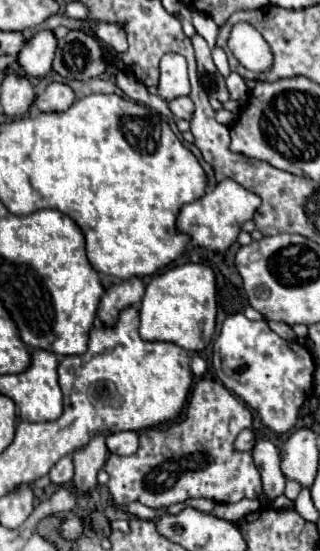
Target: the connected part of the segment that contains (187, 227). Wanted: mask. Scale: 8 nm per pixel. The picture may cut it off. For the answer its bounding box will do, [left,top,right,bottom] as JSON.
[176,179,260,251]

